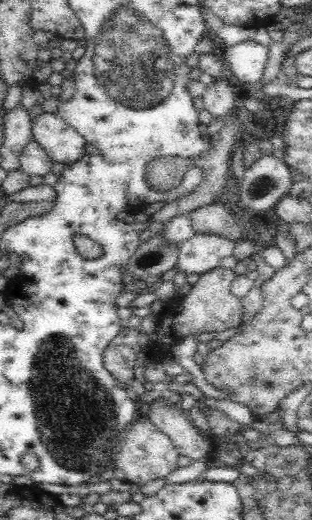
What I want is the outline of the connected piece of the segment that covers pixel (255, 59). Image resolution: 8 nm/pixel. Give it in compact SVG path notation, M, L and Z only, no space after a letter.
M245 40L221 49L220 53L235 84L247 86L261 79L268 59L268 47Z

